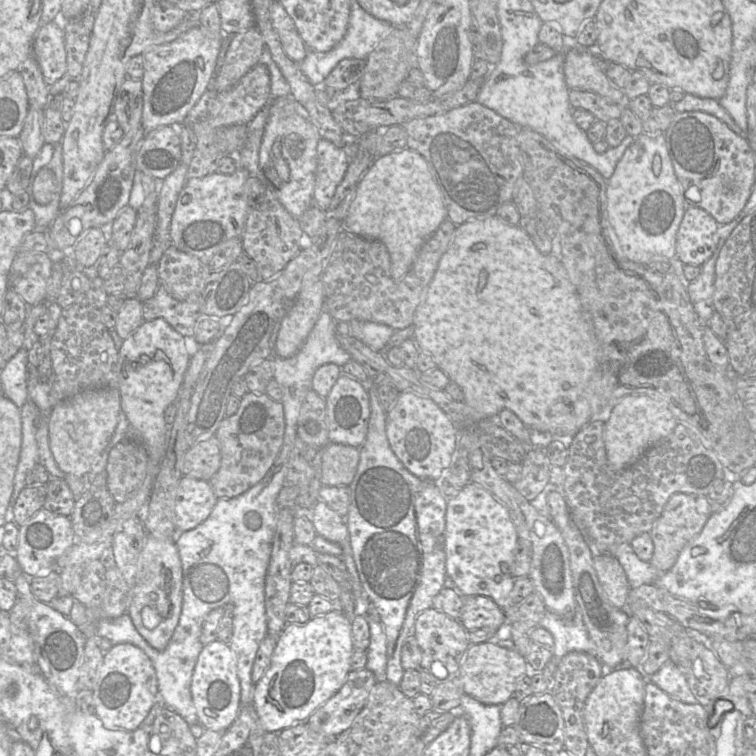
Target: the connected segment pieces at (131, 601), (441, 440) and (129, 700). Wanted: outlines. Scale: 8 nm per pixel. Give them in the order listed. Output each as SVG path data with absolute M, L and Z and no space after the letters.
M146 535L134 585L129 587L127 613L139 634L156 650L164 650L179 622L182 607L182 564L175 540Z
M401 392L394 407L386 413L386 435L394 454L413 475L421 479L435 481L449 467L452 455L457 448L459 427L448 415L429 398L420 397L412 392Z
M130 643L113 645L104 653L92 690L95 714L108 730L133 731L140 727L158 697L158 680L150 658Z

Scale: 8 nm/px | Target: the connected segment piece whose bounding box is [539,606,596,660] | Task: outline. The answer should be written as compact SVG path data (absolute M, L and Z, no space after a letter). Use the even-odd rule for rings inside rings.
M577 606L572 619L564 619L546 610L539 621L539 626L548 630L553 636L552 657L560 660L571 651L580 651L596 656L596 645L589 638L582 614Z

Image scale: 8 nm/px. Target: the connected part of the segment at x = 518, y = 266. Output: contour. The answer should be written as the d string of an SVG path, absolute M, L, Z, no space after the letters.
M496 215L457 225L452 242L442 255L431 282L422 292L420 303L414 312L412 327L417 348L427 353L437 368L462 389L464 403L470 407L470 423L477 424L487 418L497 418L501 410L509 409L530 430L550 433L556 440L568 440L592 420L590 405L584 398L584 386L595 368L595 362L599 360L596 357L597 342L592 323L582 309L575 287L561 261L551 254L542 254L535 246L533 238L519 225L509 225Z

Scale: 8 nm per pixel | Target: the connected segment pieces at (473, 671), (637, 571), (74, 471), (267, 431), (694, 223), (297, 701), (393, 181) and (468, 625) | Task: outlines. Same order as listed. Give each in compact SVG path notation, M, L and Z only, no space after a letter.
M495 642L471 644L460 664L457 678L465 695L485 705L503 705L513 696L520 678L530 673L526 659L515 649L500 647Z
M628 543L608 547L608 554L615 557L622 566L630 588L644 584L654 584L664 572L658 571L650 562L641 560Z
M118 388L85 390L53 406L48 414L49 446L58 467L74 476L86 475L110 442L120 411Z
M247 392L232 416L225 416L217 429L221 450L221 464L209 480L219 498L237 497L256 485L272 467L283 444L285 431L284 409L279 401L271 399L266 392Z
M687 206L676 234L675 256L683 264L703 265L717 248L719 226L704 209Z
M331 610L306 623L288 623L277 637L269 667L254 685L252 704L264 731L279 733L307 719L346 682L355 650L352 618Z
M407 147L377 157L356 188L345 219L345 229L365 239L385 244L391 258L391 277L401 280L421 247L448 218L443 194L427 161Z
M463 596L459 621L467 631L489 628L497 632L506 623L506 614L488 596Z

